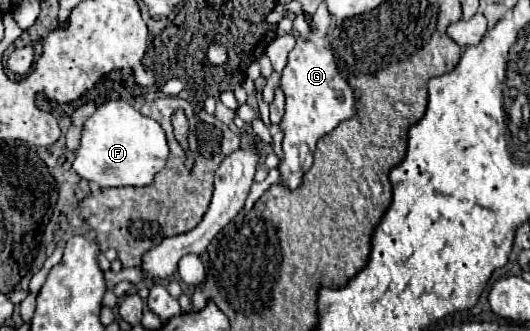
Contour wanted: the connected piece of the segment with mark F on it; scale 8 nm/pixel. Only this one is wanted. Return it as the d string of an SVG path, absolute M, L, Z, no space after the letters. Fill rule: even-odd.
M113 100L97 108L83 126L81 146L73 160L73 170L83 178L93 192L101 188L123 186L151 186L155 176L165 168L169 158L169 146L163 128L141 116L125 100Z

